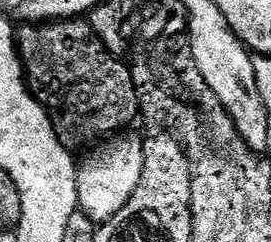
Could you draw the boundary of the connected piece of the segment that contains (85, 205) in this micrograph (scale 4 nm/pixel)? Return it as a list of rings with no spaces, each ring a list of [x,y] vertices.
[[[114,137],[103,142],[86,160],[81,160],[78,172],[78,201],[81,210],[91,220],[109,221],[126,203],[133,200],[135,191],[143,186],[145,173],[144,143],[138,139]]]

